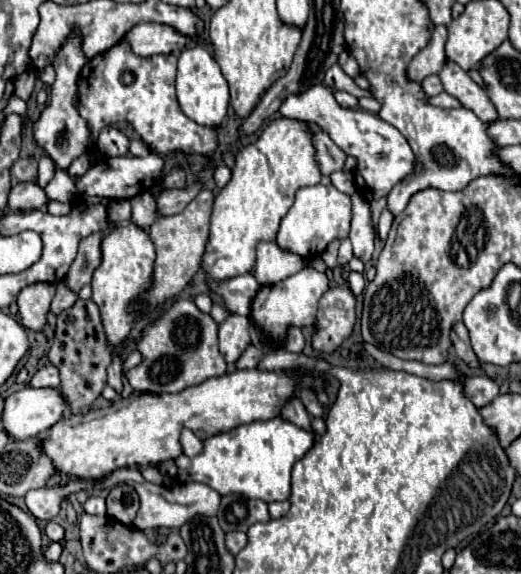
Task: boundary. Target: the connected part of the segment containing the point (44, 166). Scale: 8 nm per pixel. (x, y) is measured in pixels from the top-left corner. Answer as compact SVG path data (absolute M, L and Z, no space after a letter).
M43 155L43 157L39 159L39 177L37 177L37 185L39 185L41 189L45 189L47 183L53 179L53 175L55 175L55 165L53 165L53 161L51 161L47 155Z

